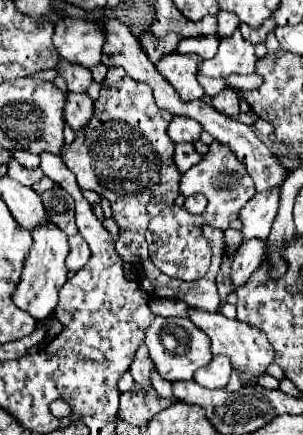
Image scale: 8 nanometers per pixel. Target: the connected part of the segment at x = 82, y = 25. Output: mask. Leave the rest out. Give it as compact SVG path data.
M59 19L55 23L53 45L61 59L77 63L83 67L93 67L101 63L101 49L105 37L101 37L99 25L89 25L89 21Z

